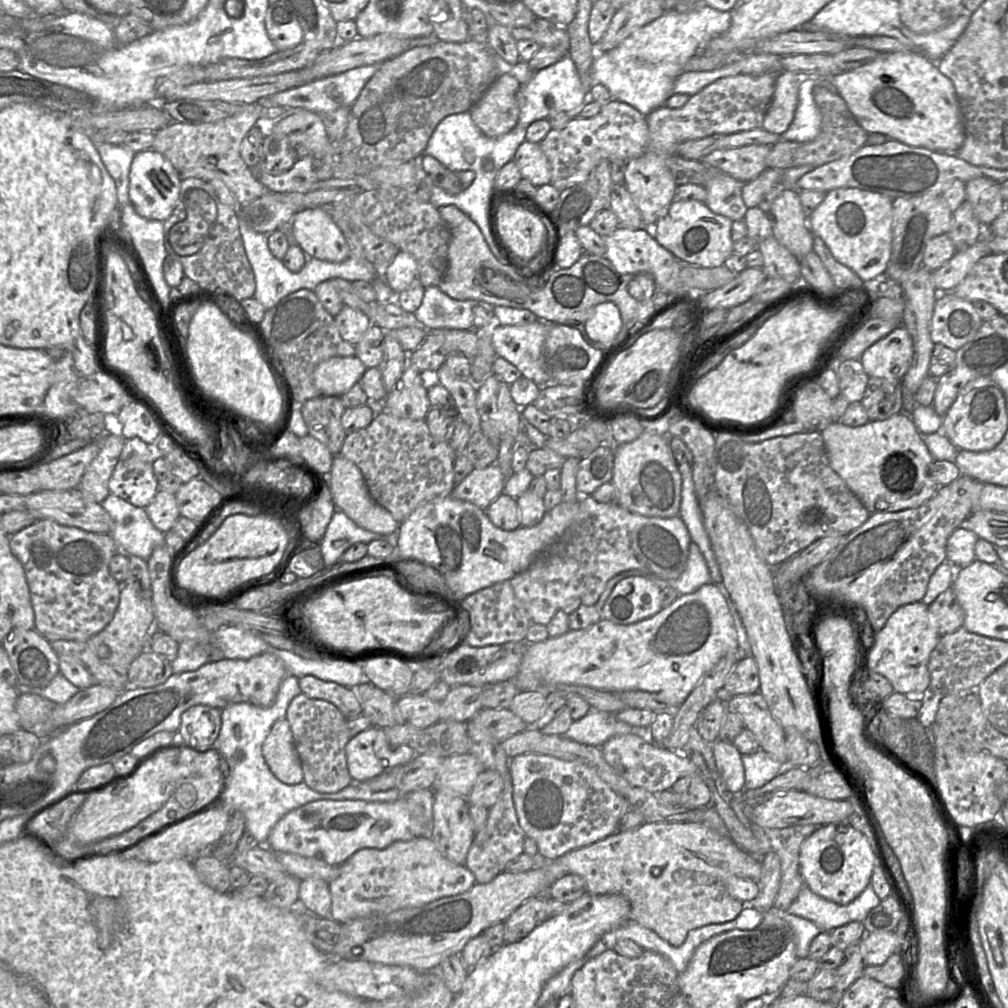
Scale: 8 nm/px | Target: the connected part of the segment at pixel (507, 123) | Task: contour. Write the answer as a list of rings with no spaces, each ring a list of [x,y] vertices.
[[[501,74],[471,108],[471,118],[485,136],[497,138],[516,126],[520,113],[517,101],[520,87],[515,77]]]

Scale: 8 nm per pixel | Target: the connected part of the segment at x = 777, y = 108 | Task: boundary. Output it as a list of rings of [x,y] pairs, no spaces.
[[[782,70],[776,76],[775,92],[762,123],[765,130],[781,135],[789,128],[798,105],[800,84],[801,78],[794,72]]]

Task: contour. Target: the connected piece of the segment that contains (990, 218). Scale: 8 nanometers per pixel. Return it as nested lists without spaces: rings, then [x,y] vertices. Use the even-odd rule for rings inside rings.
[[[981,176],[966,184],[966,199],[982,225],[990,225],[1006,208],[1000,184],[997,181]]]

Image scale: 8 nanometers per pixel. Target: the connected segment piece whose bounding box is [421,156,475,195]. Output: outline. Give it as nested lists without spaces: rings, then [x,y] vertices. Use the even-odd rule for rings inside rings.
[[[424,156],[421,163],[423,173],[432,179],[434,184],[451,195],[466,190],[475,179],[472,171],[451,171],[432,156]]]

